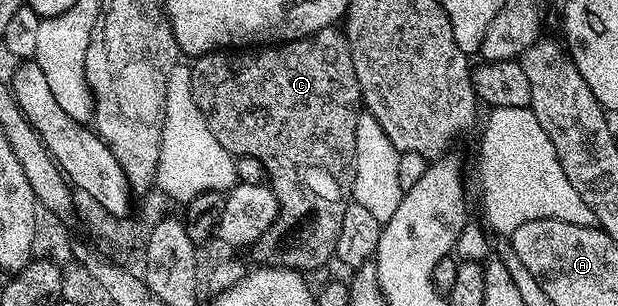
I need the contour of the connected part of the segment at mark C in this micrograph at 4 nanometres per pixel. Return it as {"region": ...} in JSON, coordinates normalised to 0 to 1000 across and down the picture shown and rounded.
{"region":[[[547,85],[528,88],[513,108],[497,114],[492,127],[472,127],[468,141],[432,147],[424,160],[393,160],[385,173],[343,173],[320,183],[307,209],[309,288],[312,291],[312,330],[319,356],[325,356],[325,382],[338,408],[345,448],[358,461],[358,474],[372,507],[416,513],[430,559],[439,627],[451,660],[451,703],[429,748],[429,761],[411,797],[409,820],[419,830],[417,856],[427,873],[464,873],[469,886],[498,892],[523,873],[529,856],[537,856],[542,804],[545,801],[545,761],[552,761],[552,709],[558,709],[558,683],[570,660],[574,572],[574,490],[578,487],[578,402],[584,373],[584,314],[578,278],[578,239],[571,225],[571,186],[565,173],[565,134],[560,111]]]}

